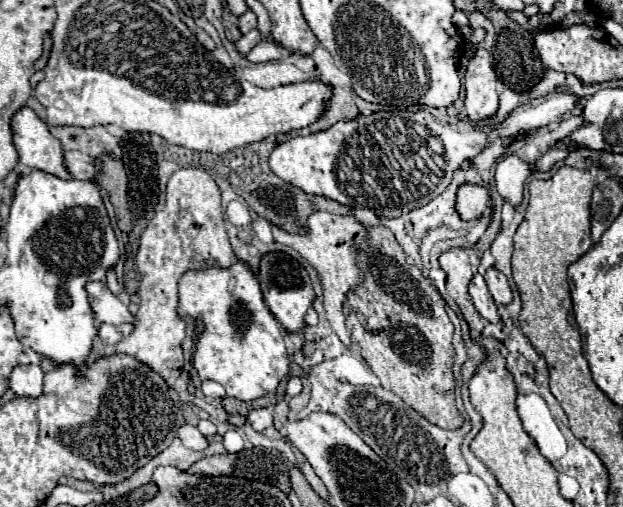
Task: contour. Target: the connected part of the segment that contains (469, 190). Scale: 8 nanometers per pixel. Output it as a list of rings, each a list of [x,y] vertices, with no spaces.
[[[462,184],[456,192],[456,212],[462,220],[478,220],[492,206],[492,198],[484,184]]]

